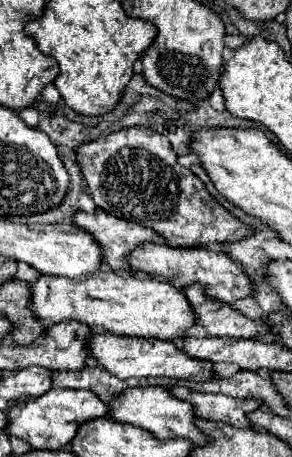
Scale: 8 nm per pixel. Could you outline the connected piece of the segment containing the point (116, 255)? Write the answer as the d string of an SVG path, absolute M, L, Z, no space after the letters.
M95 209L95 213L77 211L73 215L73 223L93 233L93 239L99 243L103 253L103 263L107 263L111 269L127 271L131 273L129 265L125 263L125 257L143 241L157 241L159 235L155 235L151 229L137 225L133 221L119 219L111 213L105 213L103 209Z

